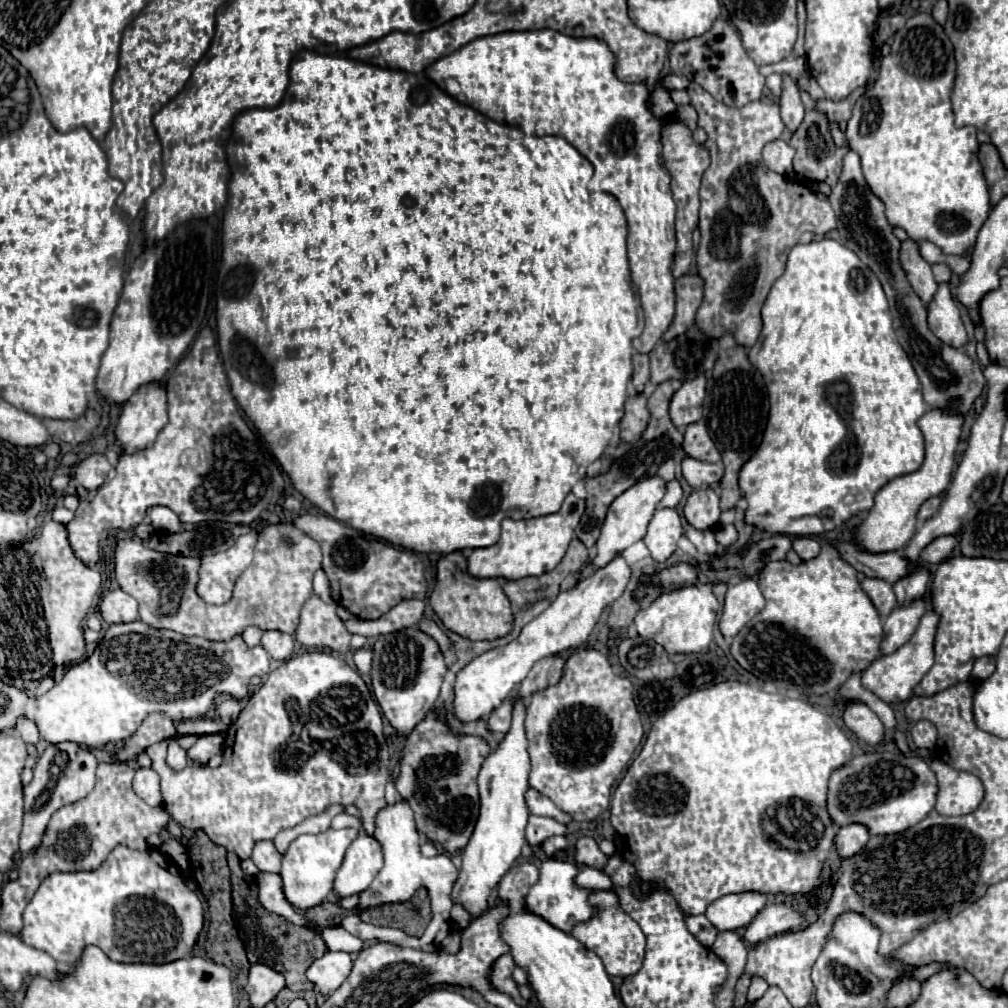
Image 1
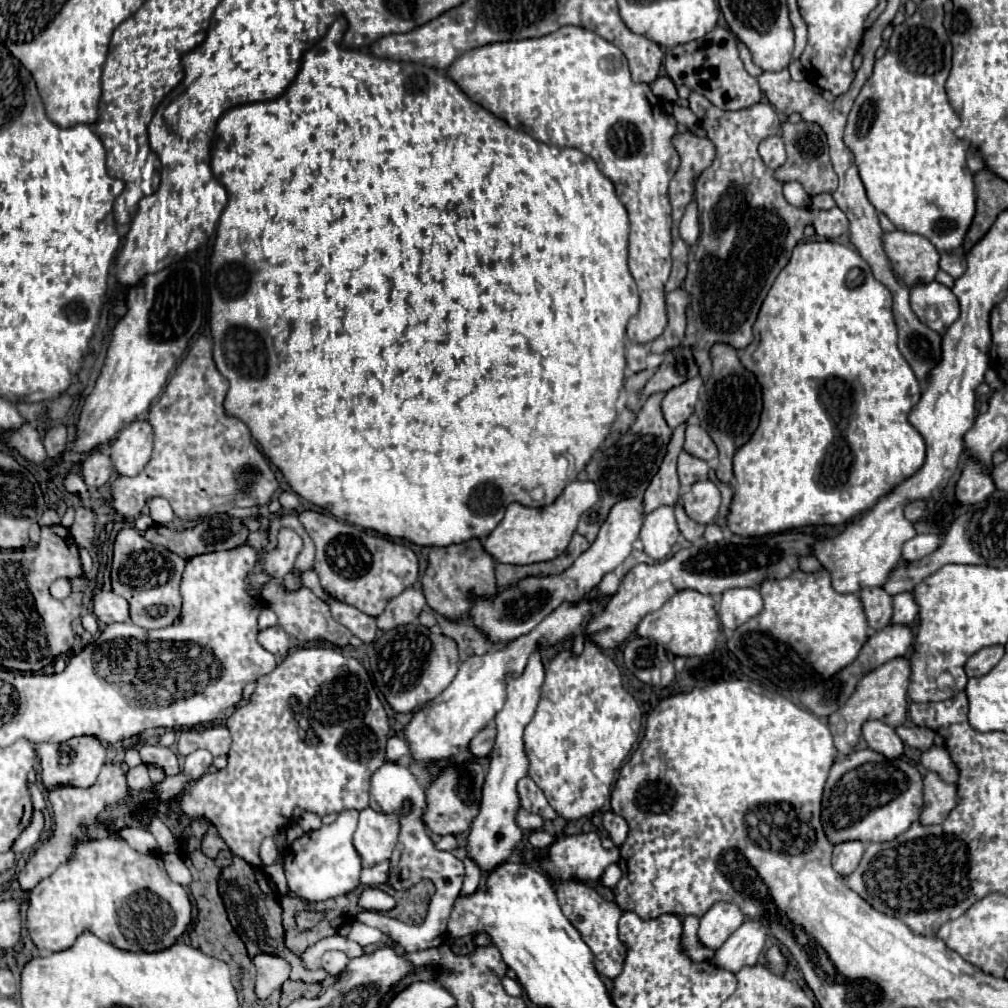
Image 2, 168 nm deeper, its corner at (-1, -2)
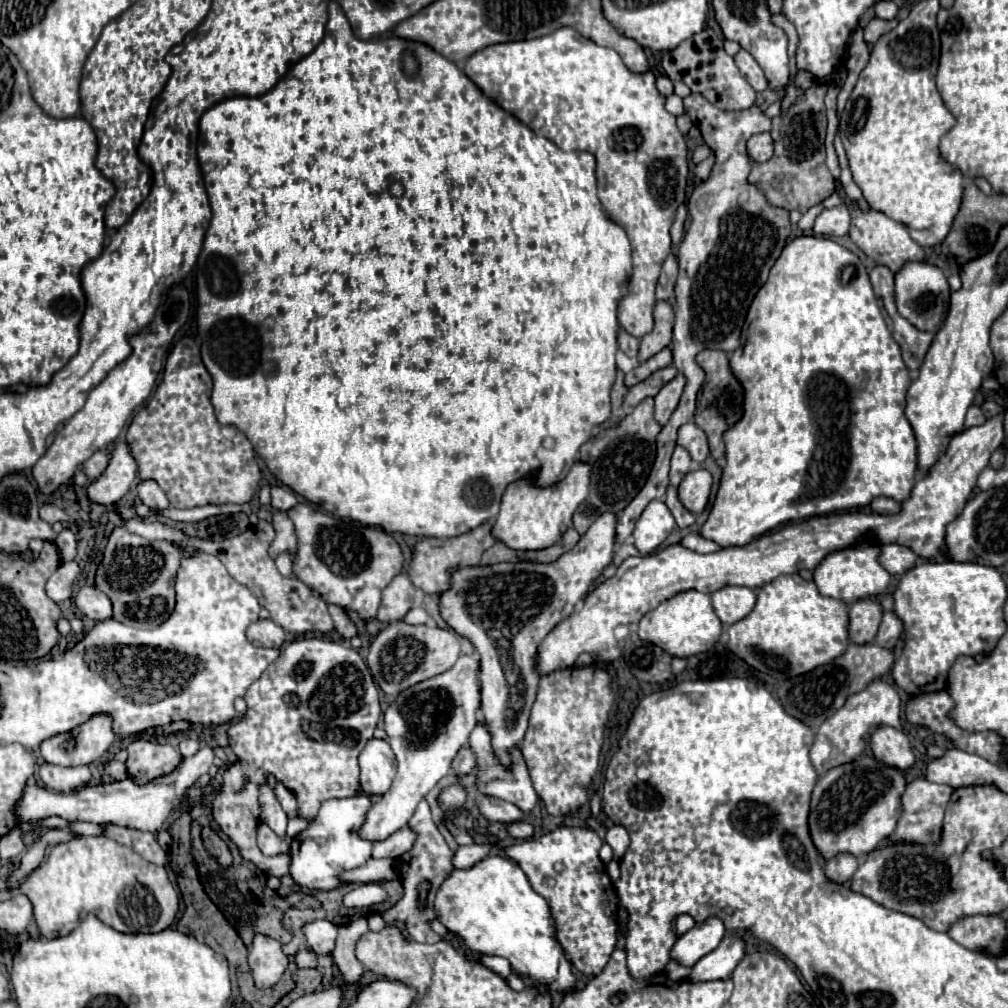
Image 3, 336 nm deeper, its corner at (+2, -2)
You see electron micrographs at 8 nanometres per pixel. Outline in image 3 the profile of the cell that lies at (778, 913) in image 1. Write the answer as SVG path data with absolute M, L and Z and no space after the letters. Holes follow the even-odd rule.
M728 934L718 948L710 954L700 958L692 966L690 980L704 982L704 980L724 980L730 978L738 962L746 956L746 942L742 934Z

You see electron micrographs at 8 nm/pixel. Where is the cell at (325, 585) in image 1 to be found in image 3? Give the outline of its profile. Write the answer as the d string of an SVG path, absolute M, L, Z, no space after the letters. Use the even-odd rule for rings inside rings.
M280 554L280 556L276 558L276 566L278 566L280 574L284 574L286 578L296 578L296 576L294 576L294 570L292 570L292 558L290 558L288 554Z

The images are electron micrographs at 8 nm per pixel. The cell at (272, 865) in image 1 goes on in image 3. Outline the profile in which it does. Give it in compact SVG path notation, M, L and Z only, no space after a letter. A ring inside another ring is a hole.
M260 826L258 828L258 848L266 854L266 856L274 856L274 854L282 854L288 852L290 848L290 838L278 838L268 826Z

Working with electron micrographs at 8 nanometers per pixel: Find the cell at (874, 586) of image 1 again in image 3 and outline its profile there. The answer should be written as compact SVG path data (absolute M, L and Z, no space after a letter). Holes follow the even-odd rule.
M862 598L852 602L848 608L850 640L856 644L872 642L880 626L882 612L882 604L876 598Z

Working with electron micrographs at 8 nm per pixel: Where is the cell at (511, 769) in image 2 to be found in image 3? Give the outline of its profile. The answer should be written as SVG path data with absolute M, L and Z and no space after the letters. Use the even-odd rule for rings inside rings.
M604 512L580 538L580 542L566 554L562 554L552 564L538 562L516 562L516 564L492 564L460 568L452 574L450 590L440 596L440 614L456 630L456 634L468 638L480 654L480 684L482 684L482 714L488 732L492 734L492 748L502 766L512 766L510 750L518 748L528 730L530 708L538 694L540 674L536 672L536 654L540 642L546 634L564 618L568 618L576 604L588 594L594 580L612 564L616 546L616 524L618 516L614 512Z

